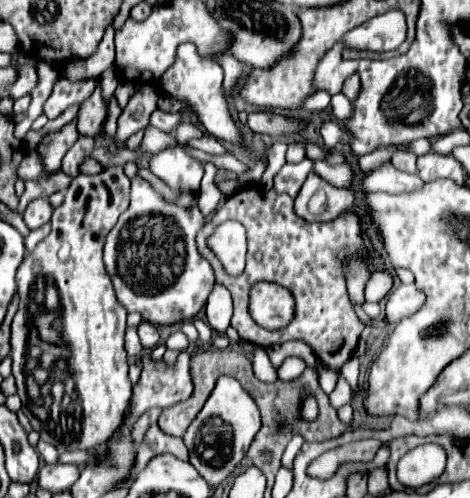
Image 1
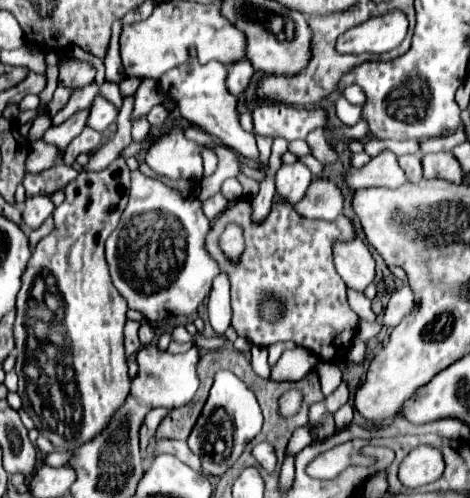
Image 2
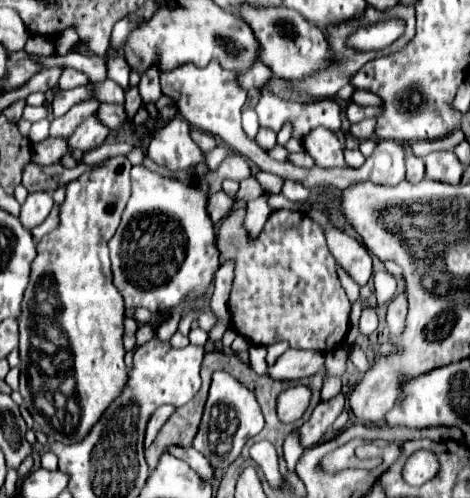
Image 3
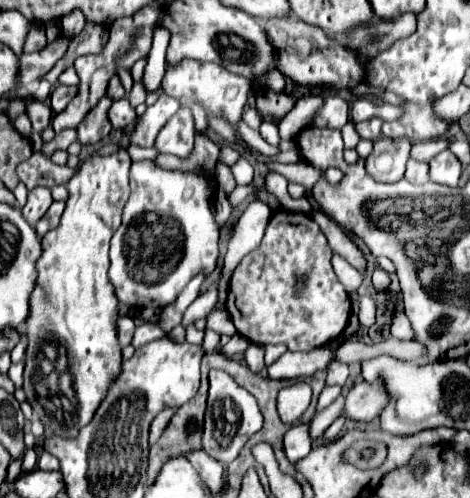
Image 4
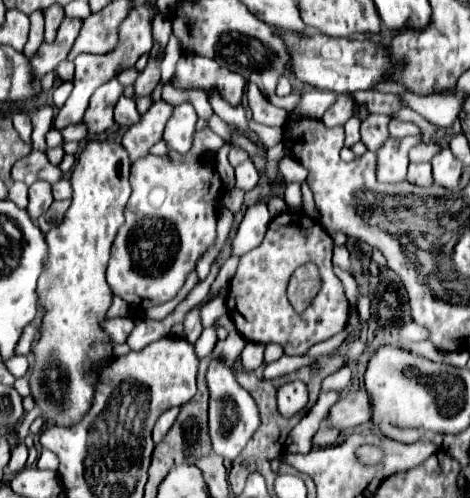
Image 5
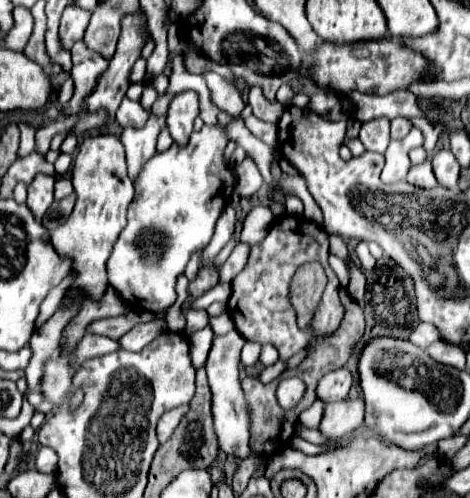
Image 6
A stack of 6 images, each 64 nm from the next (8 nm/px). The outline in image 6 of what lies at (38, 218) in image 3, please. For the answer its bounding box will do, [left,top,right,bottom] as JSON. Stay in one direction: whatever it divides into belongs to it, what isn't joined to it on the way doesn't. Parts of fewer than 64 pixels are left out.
[28,176,56,218]

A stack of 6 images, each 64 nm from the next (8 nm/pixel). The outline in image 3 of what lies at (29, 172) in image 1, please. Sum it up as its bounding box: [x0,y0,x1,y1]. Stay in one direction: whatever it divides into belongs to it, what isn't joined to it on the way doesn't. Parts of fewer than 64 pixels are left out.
[32,138,68,166]

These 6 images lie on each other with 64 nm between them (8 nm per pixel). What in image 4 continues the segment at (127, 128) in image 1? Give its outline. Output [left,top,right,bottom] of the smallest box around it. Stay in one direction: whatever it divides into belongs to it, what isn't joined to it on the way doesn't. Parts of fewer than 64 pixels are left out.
[142,28,168,94]

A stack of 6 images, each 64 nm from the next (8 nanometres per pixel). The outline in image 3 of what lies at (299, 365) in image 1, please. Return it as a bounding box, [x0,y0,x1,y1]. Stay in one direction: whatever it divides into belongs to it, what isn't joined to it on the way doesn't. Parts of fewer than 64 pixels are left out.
[268,348,325,380]

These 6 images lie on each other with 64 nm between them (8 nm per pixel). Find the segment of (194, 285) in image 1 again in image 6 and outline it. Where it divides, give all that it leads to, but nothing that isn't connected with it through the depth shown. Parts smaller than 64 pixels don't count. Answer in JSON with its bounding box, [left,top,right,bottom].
[108,112,234,312]

